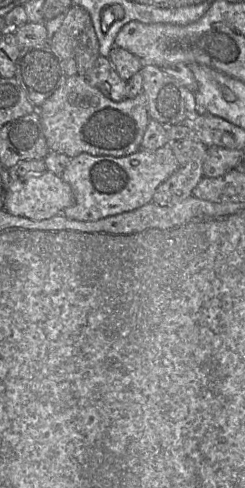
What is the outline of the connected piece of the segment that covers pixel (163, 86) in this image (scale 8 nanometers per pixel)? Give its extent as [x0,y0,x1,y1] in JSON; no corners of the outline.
[141,65,200,127]

